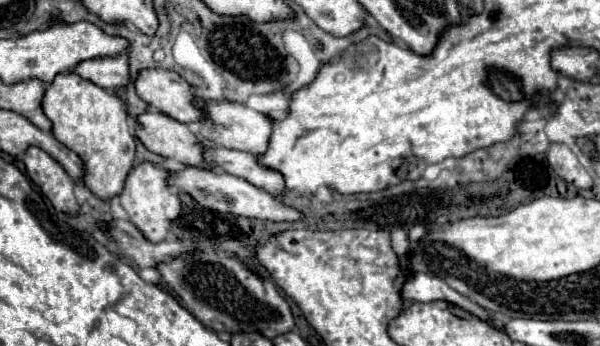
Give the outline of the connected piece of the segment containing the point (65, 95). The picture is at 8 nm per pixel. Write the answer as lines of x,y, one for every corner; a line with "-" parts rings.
75,72
53,78
43,98
43,112
53,122
55,138
85,162
85,186
99,198
113,198
123,190
125,178
133,168
135,138
127,122
127,104
115,92
105,90

